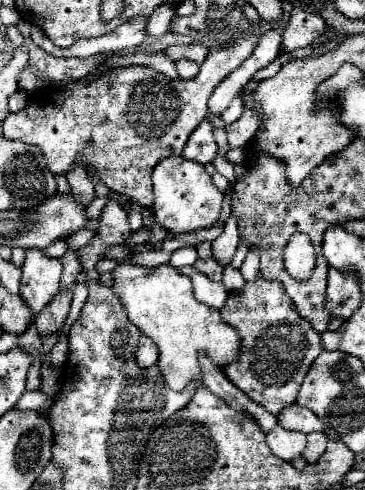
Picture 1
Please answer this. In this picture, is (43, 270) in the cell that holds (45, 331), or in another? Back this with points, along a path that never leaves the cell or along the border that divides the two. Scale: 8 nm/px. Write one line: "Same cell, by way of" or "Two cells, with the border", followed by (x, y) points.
Two cells, with the border (33, 317), (41, 314), (41, 311), (55, 300), (60, 290)

